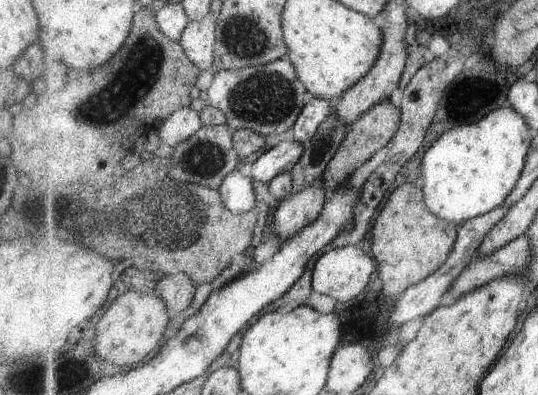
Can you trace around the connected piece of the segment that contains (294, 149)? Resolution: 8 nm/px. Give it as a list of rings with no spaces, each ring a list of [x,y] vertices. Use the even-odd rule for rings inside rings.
[[[296,139],[279,142],[253,163],[252,181],[269,184],[278,175],[292,171],[303,158],[304,151],[305,145]]]

